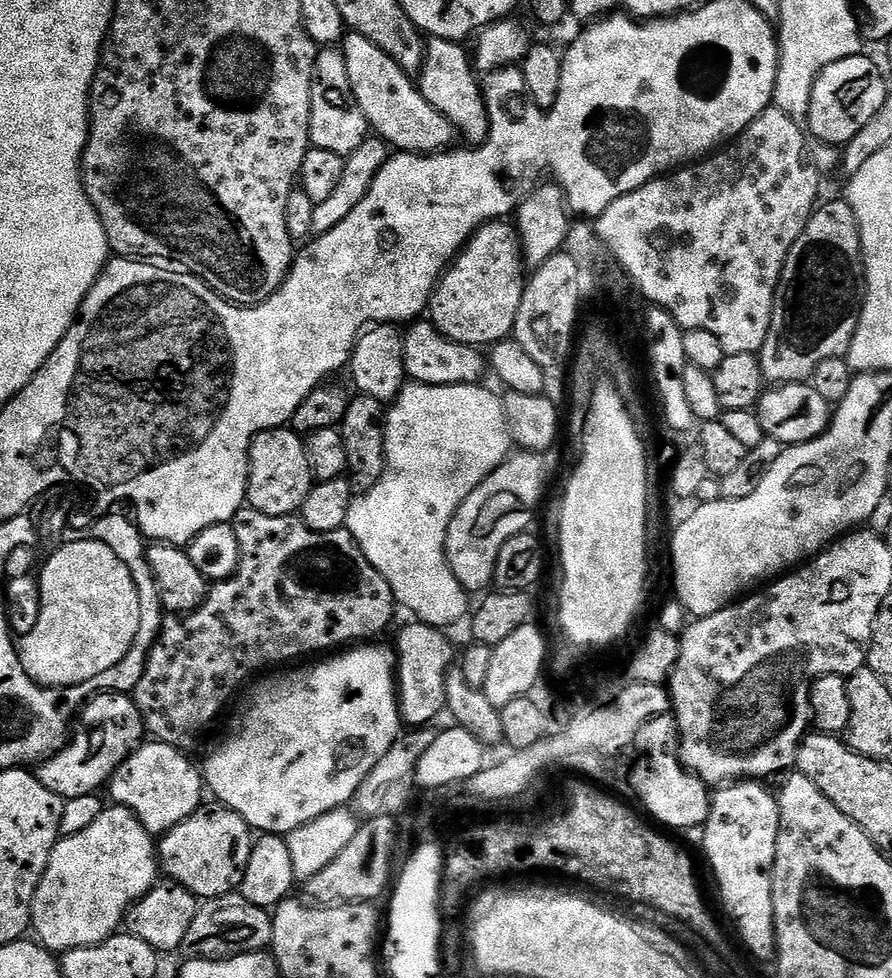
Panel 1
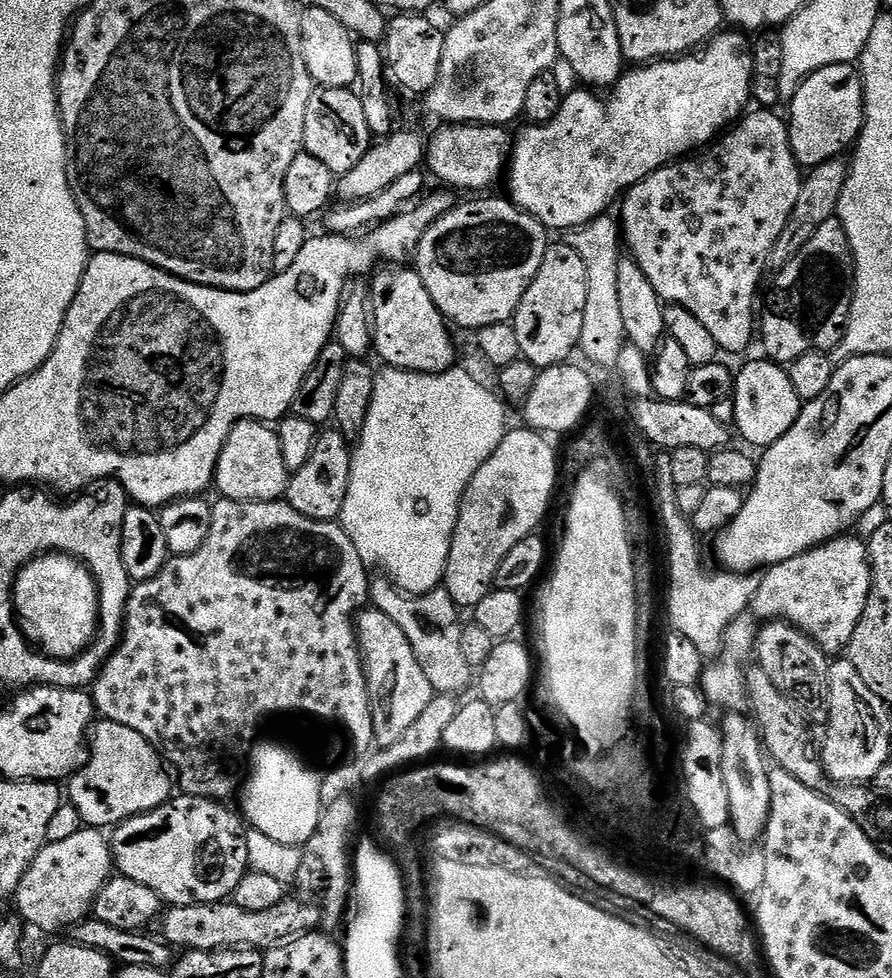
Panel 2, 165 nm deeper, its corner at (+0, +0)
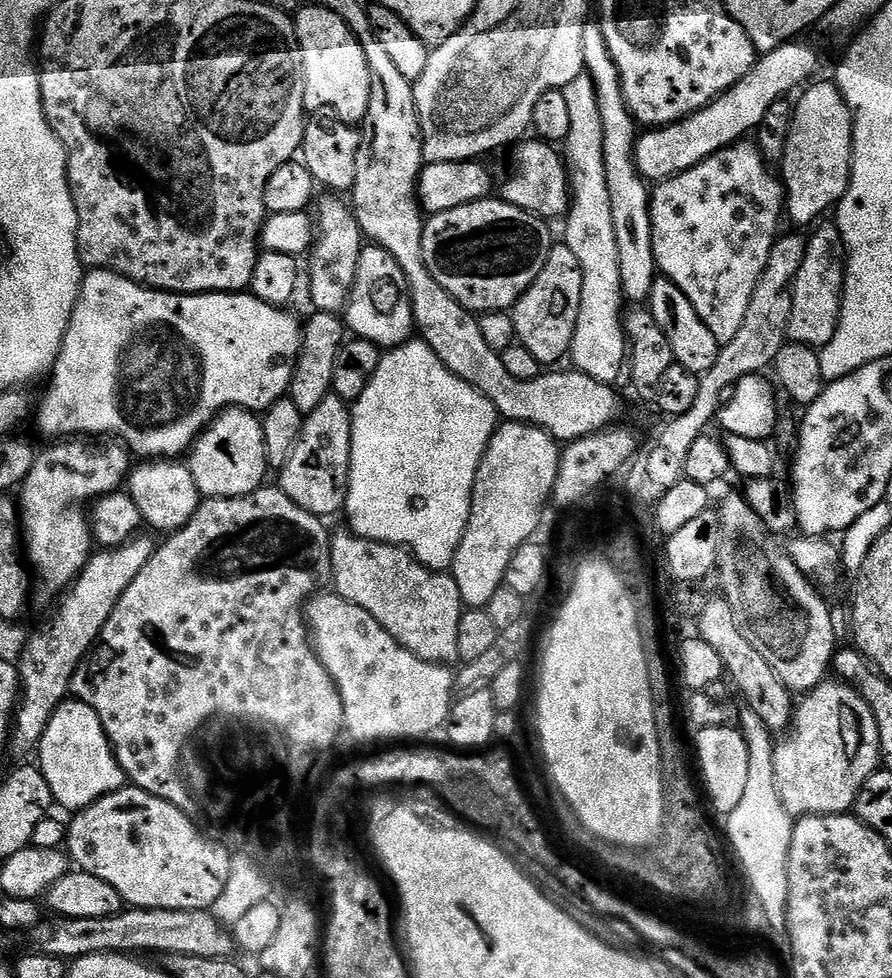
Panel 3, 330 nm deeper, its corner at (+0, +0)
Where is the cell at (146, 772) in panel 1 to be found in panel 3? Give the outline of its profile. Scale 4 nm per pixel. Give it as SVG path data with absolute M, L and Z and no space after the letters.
M69 698L60 704L56 713L48 720L46 730L40 739L39 756L38 767L46 778L46 786L50 786L53 801L57 805L69 808L69 813L75 814L83 808L89 808L94 802L98 802L98 798L125 787L125 774L116 761L116 755L112 753L112 747L98 714L90 706L75 698Z

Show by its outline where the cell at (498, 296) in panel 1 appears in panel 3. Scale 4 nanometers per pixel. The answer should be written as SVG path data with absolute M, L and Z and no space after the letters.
M485 198L483 200L475 200L466 206L458 206L454 210L446 210L438 212L427 217L424 225L424 233L422 234L422 258L426 270L430 270L430 274L434 278L434 282L438 282L438 286L442 286L442 290L446 290L446 294L450 294L459 302L467 312L473 314L483 314L486 312L508 312L518 302L518 298L522 298L522 294L534 282L534 278L538 278L538 274L542 274L542 266L546 266L546 258L548 252L554 243L553 237L548 237L549 225L545 223L539 216L532 216L526 210L522 210L518 206L508 204L502 198Z

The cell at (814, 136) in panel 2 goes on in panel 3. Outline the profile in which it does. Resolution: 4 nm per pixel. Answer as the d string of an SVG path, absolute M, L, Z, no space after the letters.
M809 83L799 93L800 101L795 101L782 161L786 216L796 224L815 225L823 212L831 213L846 194L852 177L852 112L835 83L816 83Z

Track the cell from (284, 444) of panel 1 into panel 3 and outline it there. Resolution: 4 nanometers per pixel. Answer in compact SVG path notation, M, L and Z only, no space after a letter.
M225 408L197 436L186 463L201 497L221 500L256 492L265 483L264 475L270 472L261 417L247 408Z

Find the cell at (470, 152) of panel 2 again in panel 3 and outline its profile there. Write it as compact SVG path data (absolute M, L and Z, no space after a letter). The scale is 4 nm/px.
M528 138L517 143L514 151L516 161L504 184L502 199L548 222L566 217L569 213L570 191L563 155L553 145L539 138Z

